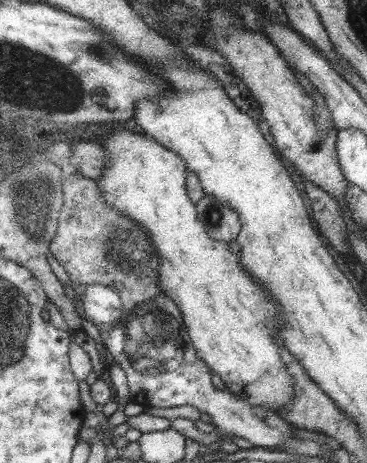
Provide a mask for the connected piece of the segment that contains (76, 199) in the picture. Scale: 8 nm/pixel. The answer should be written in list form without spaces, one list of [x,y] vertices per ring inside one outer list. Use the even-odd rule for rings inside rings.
[[[79,172],[72,173],[64,185],[65,204],[60,216],[58,235],[51,245],[51,254],[65,269],[70,285],[76,292],[77,304],[86,292],[86,286],[104,284],[119,292],[124,308],[122,318],[132,315],[143,302],[162,293],[159,284],[160,266],[154,258],[154,248],[147,244],[147,232],[132,219],[107,206],[99,182]]]

